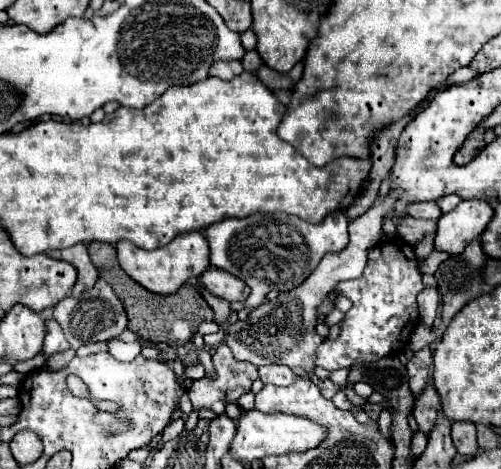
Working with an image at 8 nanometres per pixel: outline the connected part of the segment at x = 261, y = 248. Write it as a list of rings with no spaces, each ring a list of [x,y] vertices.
[[[281,211],[253,213],[243,219],[225,219],[205,229],[209,241],[209,261],[213,267],[229,271],[251,287],[251,295],[243,301],[247,309],[259,307],[269,291],[291,291],[301,285],[319,265],[321,257],[347,247],[347,223],[343,211],[333,211],[325,221],[313,225],[295,215]]]

